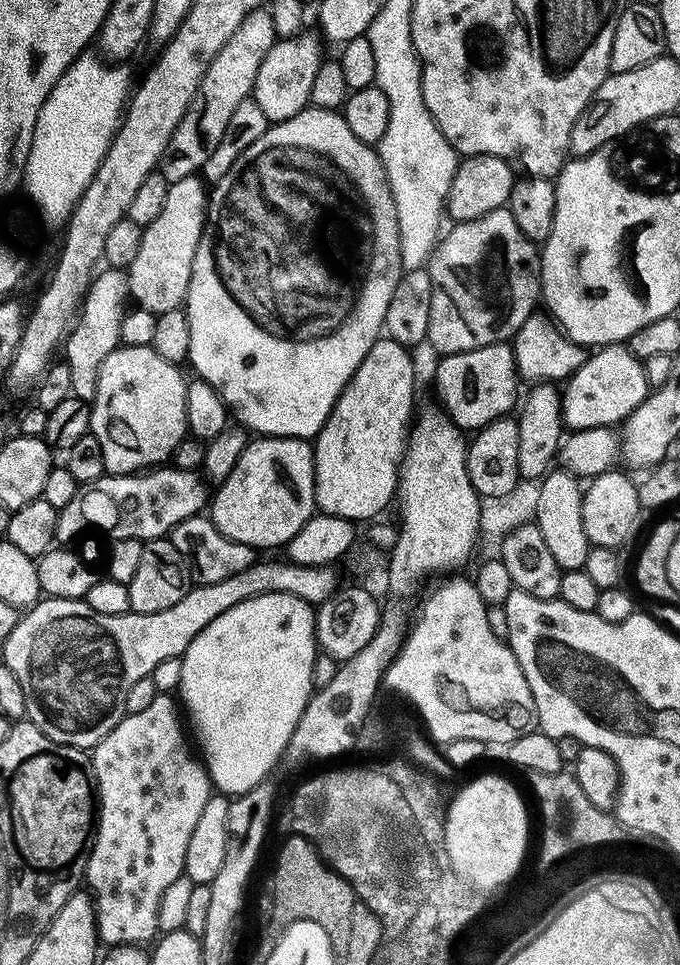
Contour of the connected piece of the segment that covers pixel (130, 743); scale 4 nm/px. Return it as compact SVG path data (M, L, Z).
M158 694L146 710L127 713L118 722L118 726L114 726L114 730L110 730L110 734L106 734L106 738L102 738L90 752L90 772L98 793L98 823L87 853L86 888L96 908L99 943L104 946L144 946L147 945L147 940L152 942L157 939L159 908L164 891L184 875L184 859L186 846L190 846L190 834L194 834L194 825L202 815L202 806L206 806L208 797L214 792L207 768L194 752L192 757L192 752L184 741L180 716L176 713L177 701L172 699L171 695Z

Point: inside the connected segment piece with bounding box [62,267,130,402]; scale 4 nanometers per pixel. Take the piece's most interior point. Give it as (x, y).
(95, 333)

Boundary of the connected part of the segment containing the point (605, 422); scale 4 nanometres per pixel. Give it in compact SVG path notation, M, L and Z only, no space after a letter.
M605 344L585 358L582 366L578 366L576 373L563 385L563 427L574 432L612 428L627 420L628 415L648 397L649 391L642 361L624 344Z

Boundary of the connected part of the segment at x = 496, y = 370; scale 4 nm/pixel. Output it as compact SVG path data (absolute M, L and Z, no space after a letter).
M511 343L491 344L482 346L478 350L466 350L458 354L440 356L440 365L436 368L436 396L441 400L443 411L456 423L461 430L479 430L486 427L490 422L501 420L509 415L517 407L516 384L518 385L518 373L516 370L516 359L512 353Z

